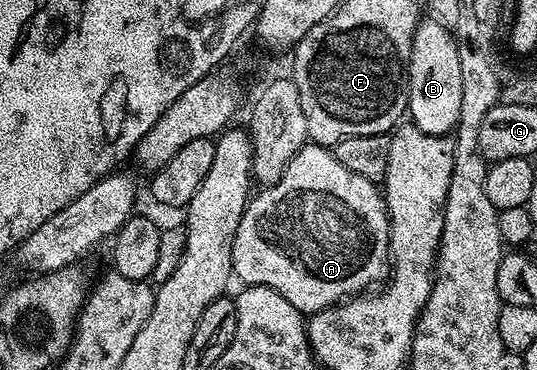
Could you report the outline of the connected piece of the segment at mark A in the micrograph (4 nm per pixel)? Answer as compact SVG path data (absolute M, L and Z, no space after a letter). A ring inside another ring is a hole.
M312 142L298 150L291 158L291 162L283 170L282 176L274 184L262 187L261 193L254 195L245 206L245 213L239 222L239 230L235 234L233 243L233 275L242 285L262 284L274 288L291 306L295 306L303 314L321 312L324 308L331 308L334 304L342 303L346 298L352 298L364 293L376 280L384 281L390 270L389 262L389 210L385 207L385 198L382 189L367 178L359 178L359 174L351 174L347 166L342 166L328 147Z

